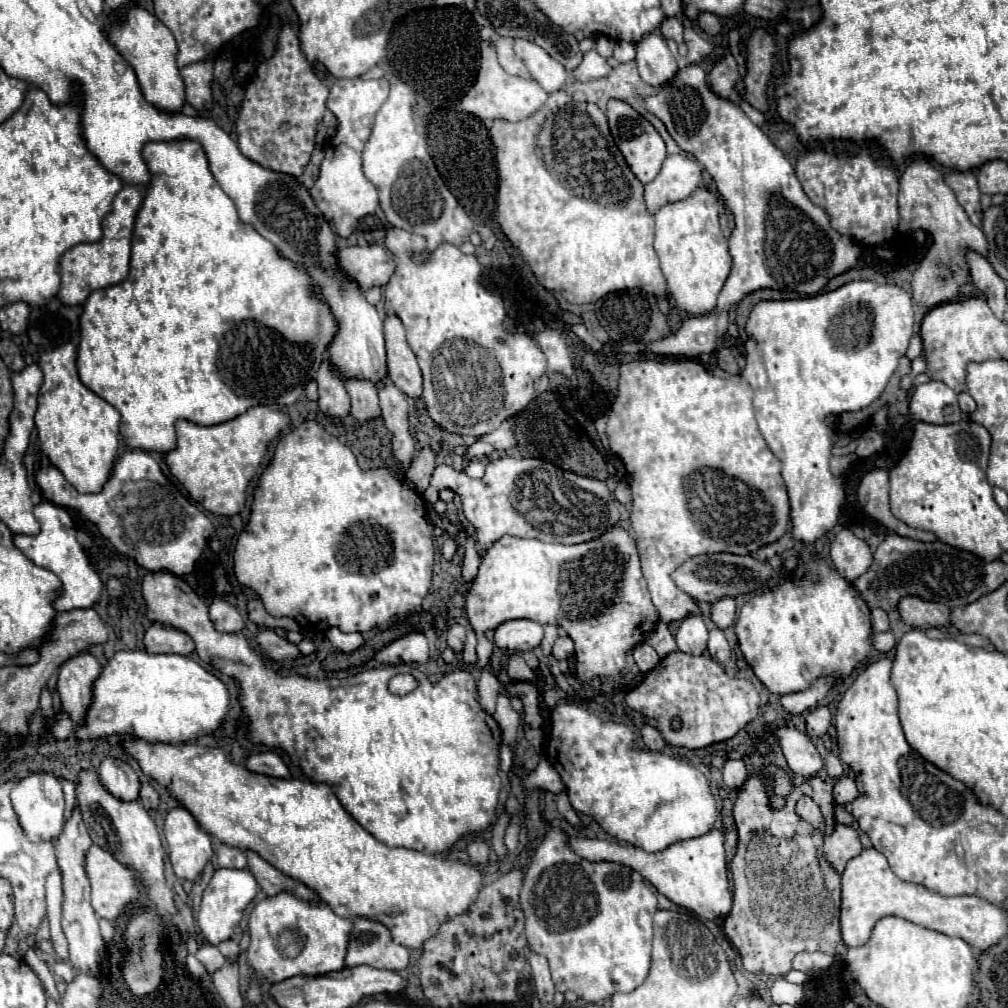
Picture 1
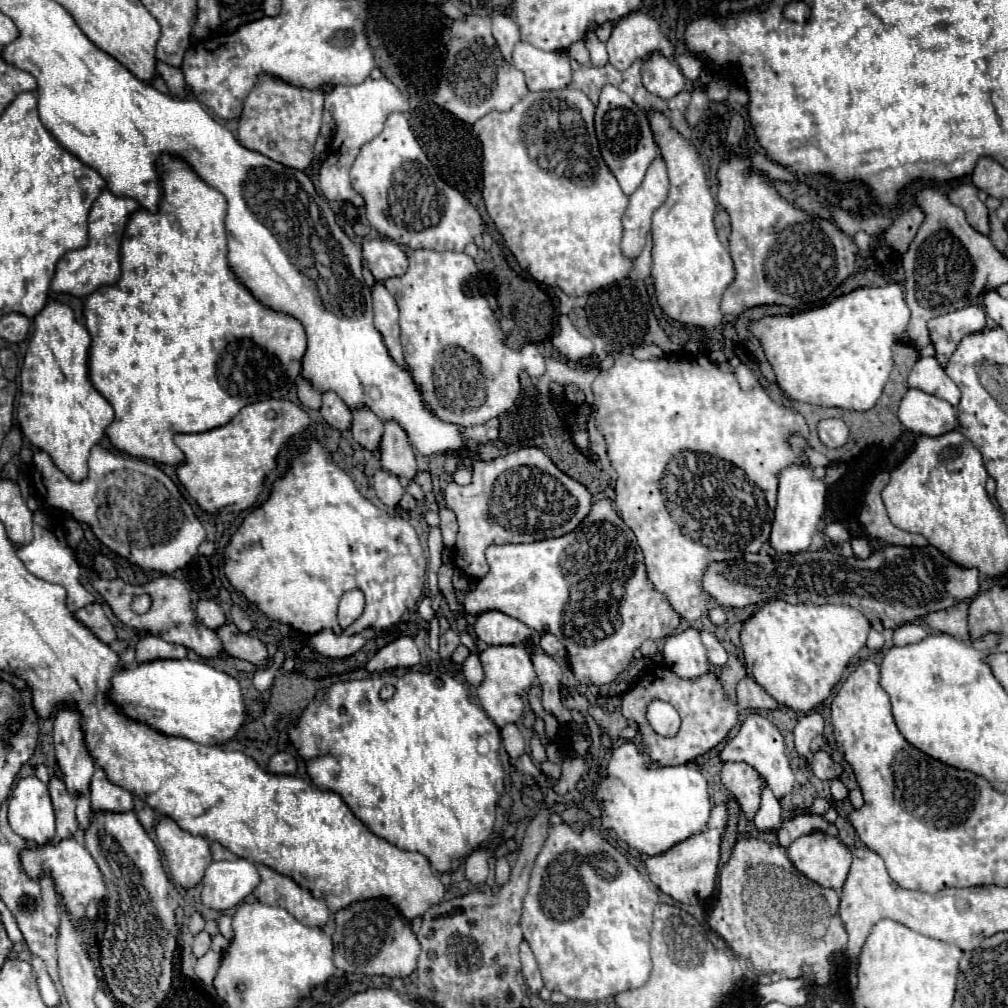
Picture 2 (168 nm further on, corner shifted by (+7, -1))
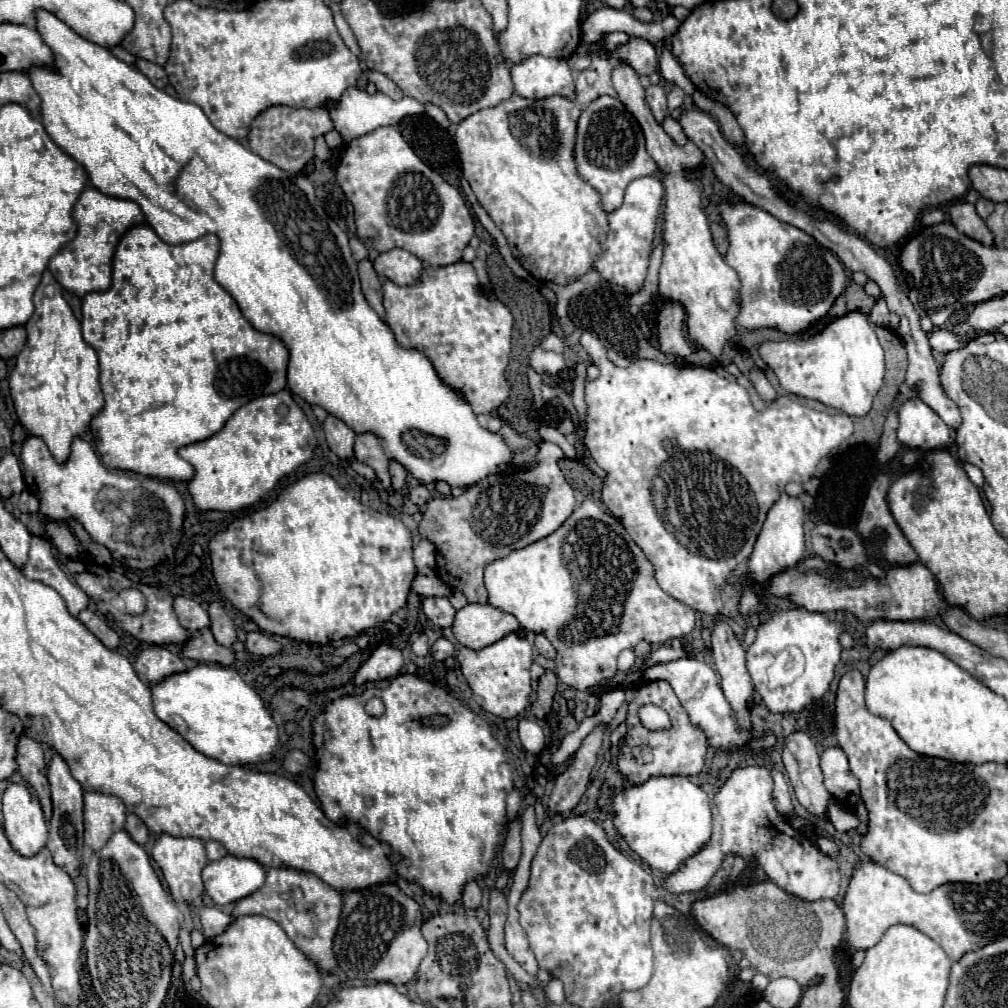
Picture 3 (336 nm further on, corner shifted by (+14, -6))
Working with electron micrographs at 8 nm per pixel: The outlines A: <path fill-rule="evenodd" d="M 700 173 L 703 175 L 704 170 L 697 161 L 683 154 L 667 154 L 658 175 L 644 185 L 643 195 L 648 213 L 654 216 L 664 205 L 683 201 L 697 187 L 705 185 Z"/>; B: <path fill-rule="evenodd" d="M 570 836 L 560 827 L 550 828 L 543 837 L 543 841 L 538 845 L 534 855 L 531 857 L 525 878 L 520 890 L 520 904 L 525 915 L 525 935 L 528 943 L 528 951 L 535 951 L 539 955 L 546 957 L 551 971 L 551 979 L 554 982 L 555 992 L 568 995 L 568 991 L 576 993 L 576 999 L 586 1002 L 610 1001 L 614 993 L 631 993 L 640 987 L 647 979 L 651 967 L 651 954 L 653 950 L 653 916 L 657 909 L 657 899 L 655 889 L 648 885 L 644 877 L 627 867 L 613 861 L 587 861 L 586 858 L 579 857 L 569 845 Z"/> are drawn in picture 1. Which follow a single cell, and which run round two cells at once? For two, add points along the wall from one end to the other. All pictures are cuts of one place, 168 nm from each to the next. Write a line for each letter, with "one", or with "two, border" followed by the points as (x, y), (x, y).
A: one
B: one

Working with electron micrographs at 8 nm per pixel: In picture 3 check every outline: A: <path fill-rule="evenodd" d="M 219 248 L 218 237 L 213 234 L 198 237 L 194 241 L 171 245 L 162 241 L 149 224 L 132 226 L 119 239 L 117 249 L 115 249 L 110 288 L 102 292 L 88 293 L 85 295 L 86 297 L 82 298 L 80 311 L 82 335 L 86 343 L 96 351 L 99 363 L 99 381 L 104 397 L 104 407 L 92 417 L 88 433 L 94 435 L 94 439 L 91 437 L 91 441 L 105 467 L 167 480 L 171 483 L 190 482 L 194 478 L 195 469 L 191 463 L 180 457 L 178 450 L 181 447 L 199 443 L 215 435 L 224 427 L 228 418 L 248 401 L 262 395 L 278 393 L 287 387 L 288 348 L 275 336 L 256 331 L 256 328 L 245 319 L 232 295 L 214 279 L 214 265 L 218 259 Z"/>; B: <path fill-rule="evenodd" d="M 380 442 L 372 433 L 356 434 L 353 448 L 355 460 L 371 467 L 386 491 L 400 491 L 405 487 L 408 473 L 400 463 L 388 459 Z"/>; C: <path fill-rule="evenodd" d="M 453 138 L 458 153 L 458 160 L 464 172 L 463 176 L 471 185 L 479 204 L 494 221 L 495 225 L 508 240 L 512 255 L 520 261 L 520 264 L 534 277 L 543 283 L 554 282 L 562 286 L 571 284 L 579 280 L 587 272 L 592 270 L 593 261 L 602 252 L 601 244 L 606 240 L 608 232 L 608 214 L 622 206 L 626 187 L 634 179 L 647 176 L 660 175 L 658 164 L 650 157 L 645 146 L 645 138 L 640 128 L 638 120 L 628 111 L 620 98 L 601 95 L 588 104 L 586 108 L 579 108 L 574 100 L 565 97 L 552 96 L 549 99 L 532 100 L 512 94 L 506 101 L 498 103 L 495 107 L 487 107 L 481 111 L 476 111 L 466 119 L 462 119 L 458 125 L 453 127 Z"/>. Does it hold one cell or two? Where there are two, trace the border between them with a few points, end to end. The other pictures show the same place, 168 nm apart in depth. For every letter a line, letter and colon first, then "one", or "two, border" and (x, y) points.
A: one
B: two, border (389, 460), (388, 473), (391, 489)
C: two, border (581, 108), (576, 122), (573, 147), (575, 171), (599, 195), (601, 206), (607, 214)

